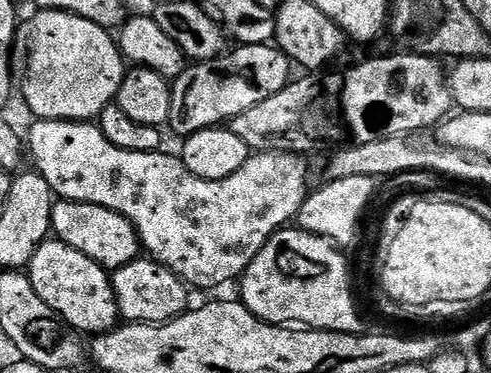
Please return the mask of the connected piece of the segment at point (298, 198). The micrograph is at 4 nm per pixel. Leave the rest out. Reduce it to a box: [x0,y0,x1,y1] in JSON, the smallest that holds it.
[27,120,311,289]

